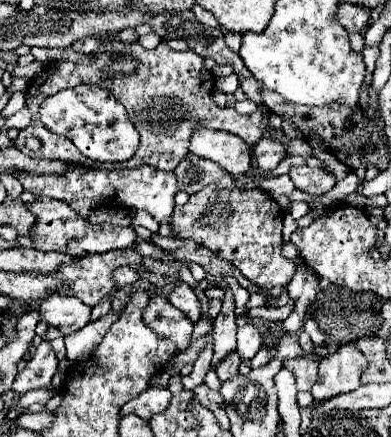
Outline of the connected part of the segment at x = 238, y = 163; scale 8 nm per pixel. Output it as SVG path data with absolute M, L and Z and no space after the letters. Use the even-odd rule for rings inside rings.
M201 124L193 128L189 152L219 164L233 176L247 172L253 164L251 148L239 136L221 130L211 130Z

